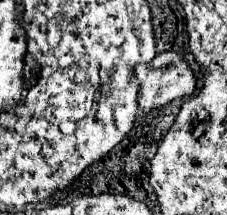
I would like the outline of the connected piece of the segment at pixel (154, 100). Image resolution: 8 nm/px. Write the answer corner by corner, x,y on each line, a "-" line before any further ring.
163,52
149,64
137,64
135,74
141,80
139,114
147,114
175,98
191,96
197,84
195,72
177,52

